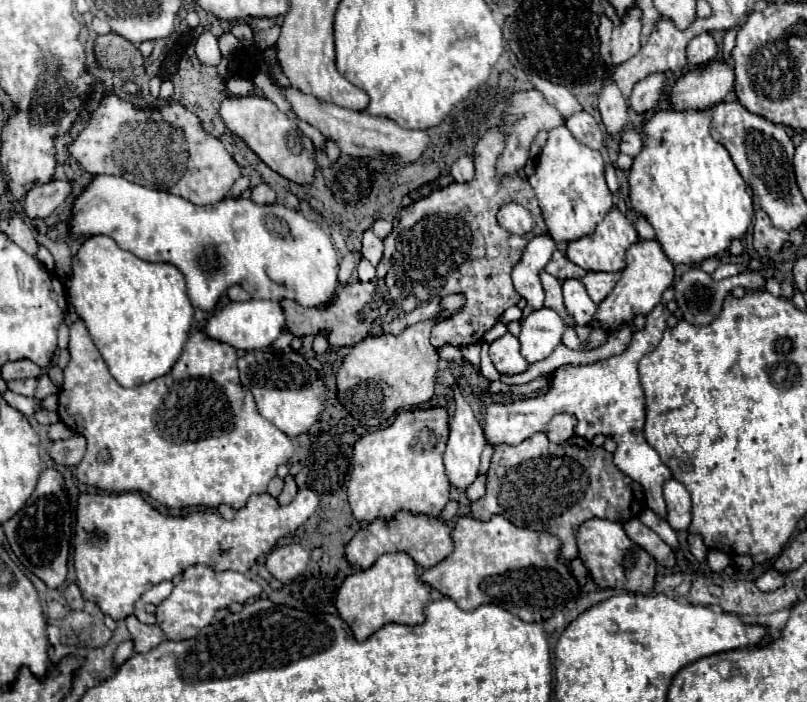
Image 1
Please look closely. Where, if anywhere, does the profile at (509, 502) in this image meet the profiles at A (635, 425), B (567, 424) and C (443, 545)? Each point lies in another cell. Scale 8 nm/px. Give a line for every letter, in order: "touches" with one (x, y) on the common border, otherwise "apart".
A: touches (631, 479)
B: touches (555, 442)
C: apart

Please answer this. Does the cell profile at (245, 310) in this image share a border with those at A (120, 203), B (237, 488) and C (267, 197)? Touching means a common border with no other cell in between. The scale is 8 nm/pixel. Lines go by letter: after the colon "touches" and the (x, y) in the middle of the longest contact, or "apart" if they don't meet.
A: touches (264, 299)
B: touches (218, 341)
C: apart

